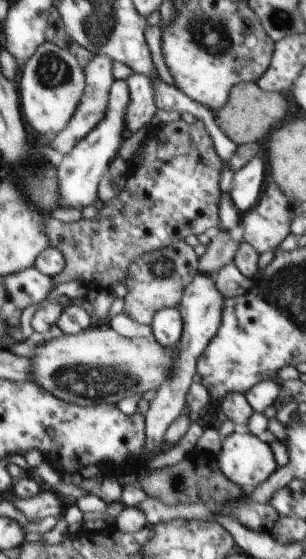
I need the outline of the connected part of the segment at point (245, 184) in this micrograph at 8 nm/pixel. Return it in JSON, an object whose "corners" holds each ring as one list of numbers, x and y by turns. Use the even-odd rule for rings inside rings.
{"corners":[[256,155,233,176,233,188,228,193,237,211,243,215,259,203,265,185,267,163,263,156]]}

